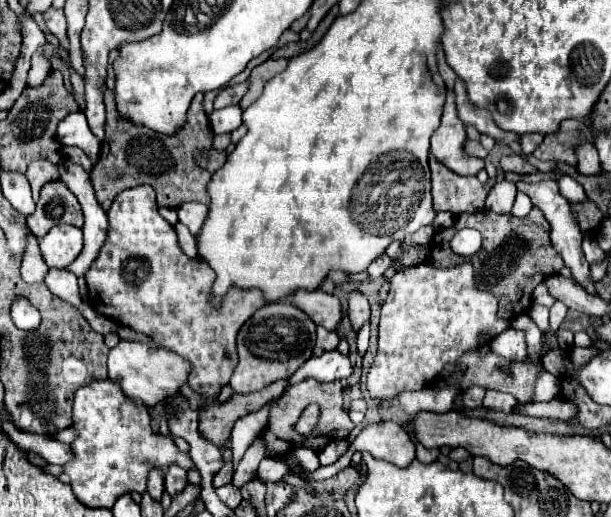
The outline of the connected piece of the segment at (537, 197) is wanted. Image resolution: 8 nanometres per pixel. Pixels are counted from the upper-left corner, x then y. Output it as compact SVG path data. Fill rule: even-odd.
M539 181L539 183L517 183L517 191L523 191L531 197L533 205L537 209L541 209L547 217L547 221L551 223L551 243L555 247L557 253L561 253L561 257L565 259L565 267L571 269L571 277L575 283L579 283L583 289L587 289L587 293L595 293L595 281L591 279L591 273L589 273L589 263L581 251L581 239L583 239L583 233L579 231L577 223L575 223L575 217L571 215L571 209L569 209L569 201L559 193L559 187L557 187L557 181Z

